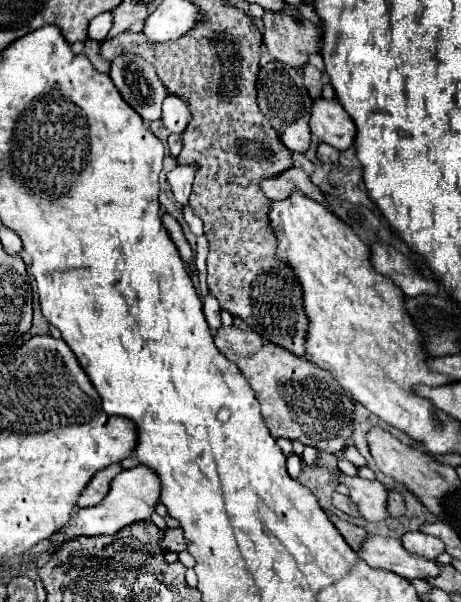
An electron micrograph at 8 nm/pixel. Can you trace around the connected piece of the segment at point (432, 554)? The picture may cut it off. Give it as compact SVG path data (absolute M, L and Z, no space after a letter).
M408 532L400 540L406 550L416 552L430 560L436 560L444 552L444 542L440 542L440 538L424 534L424 532Z

